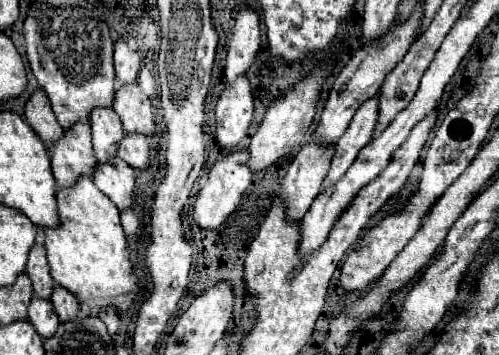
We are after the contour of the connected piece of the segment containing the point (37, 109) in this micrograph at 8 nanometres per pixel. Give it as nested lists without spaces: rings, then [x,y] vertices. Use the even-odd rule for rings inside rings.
[[[38,88],[26,100],[24,118],[38,132],[42,142],[52,142],[58,138],[58,134],[62,134],[62,126],[56,122],[56,116],[50,108],[50,100],[48,100],[46,92],[42,92],[42,88]]]

